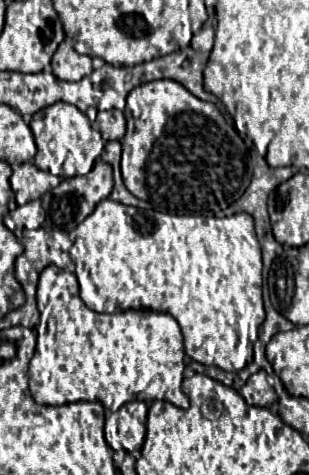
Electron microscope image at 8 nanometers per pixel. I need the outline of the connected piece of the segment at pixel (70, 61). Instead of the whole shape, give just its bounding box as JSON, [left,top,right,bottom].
[51,38,93,82]

